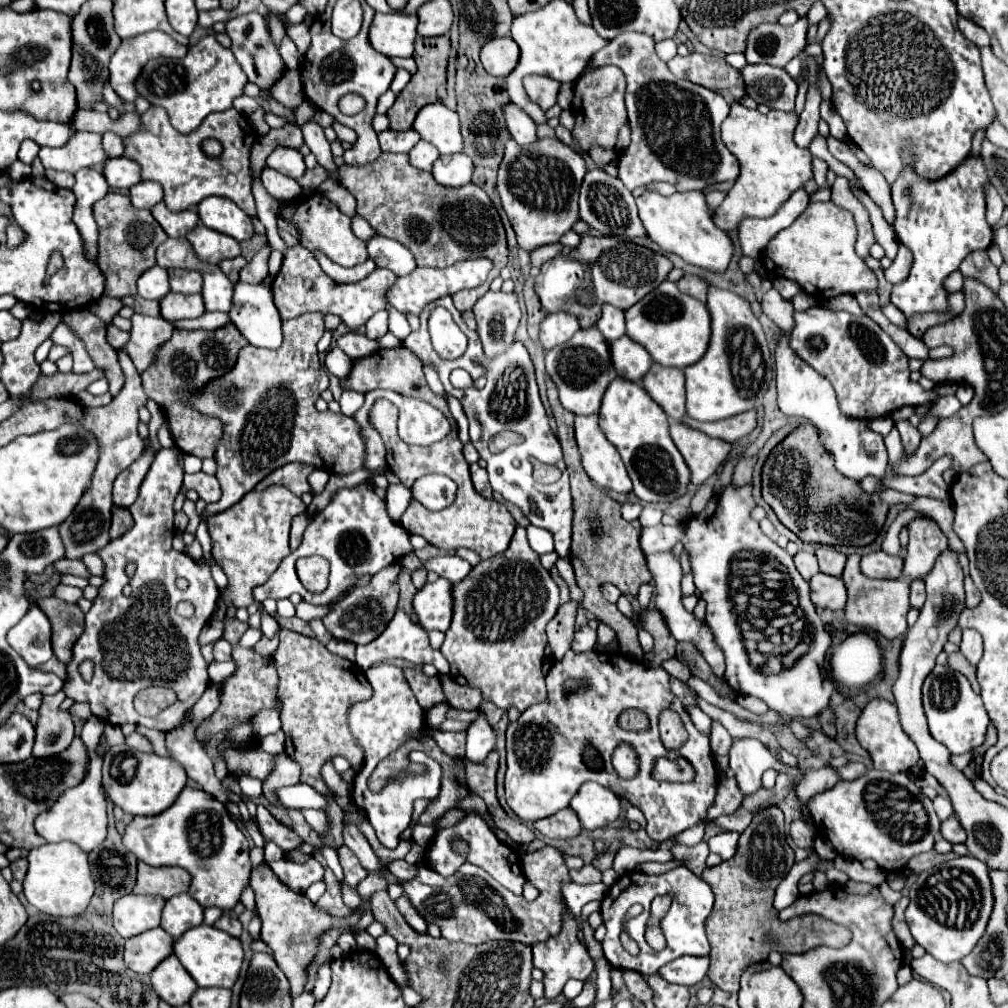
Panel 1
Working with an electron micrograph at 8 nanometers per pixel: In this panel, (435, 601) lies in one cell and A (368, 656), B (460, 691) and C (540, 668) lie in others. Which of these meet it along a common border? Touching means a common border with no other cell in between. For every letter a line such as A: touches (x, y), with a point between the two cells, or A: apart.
A: touches (422, 628)
B: apart
C: touches (451, 609)

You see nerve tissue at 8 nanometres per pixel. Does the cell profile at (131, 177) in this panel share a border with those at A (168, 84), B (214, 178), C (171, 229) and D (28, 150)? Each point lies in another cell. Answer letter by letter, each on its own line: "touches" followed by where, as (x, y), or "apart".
A: apart
B: touches (136, 162)
C: apart
D: apart

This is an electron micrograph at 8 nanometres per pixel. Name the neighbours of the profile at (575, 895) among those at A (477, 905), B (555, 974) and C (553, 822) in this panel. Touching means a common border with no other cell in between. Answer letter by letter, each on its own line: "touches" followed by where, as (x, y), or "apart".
A: touches (561, 892)
B: touches (571, 910)
C: apart

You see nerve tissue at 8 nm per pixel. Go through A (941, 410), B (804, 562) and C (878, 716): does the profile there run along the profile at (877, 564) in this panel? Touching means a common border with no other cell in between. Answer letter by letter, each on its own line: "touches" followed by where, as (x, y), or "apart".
A: apart
B: apart
C: apart

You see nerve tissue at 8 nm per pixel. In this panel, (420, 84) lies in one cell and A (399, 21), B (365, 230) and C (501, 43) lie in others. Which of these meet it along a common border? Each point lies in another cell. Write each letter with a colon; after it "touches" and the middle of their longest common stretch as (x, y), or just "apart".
A: touches (413, 45)
B: apart
C: apart

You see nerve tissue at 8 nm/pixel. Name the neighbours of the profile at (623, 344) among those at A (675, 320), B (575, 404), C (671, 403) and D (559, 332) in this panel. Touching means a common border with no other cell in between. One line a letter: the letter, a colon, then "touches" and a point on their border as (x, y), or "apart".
A: touches (641, 345)
B: touches (612, 361)
C: touches (646, 372)
D: apart

